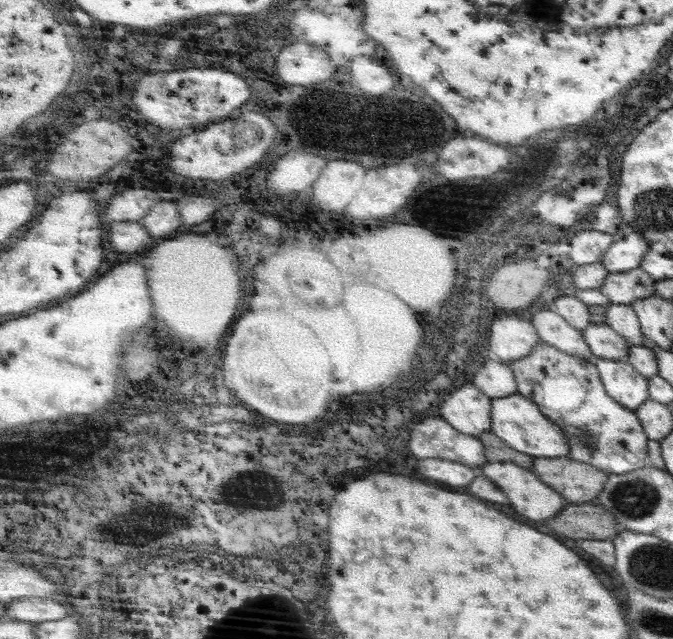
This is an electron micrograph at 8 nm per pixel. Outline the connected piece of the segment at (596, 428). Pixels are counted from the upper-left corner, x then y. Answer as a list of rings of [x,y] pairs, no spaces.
[[[539,342],[531,356],[511,360],[515,372],[517,394],[533,400],[541,416],[553,422],[567,440],[567,458],[591,464],[605,474],[623,474],[649,464],[645,458],[647,438],[635,414],[613,402],[605,394],[601,372],[591,358],[577,358],[561,352],[545,342]]]

